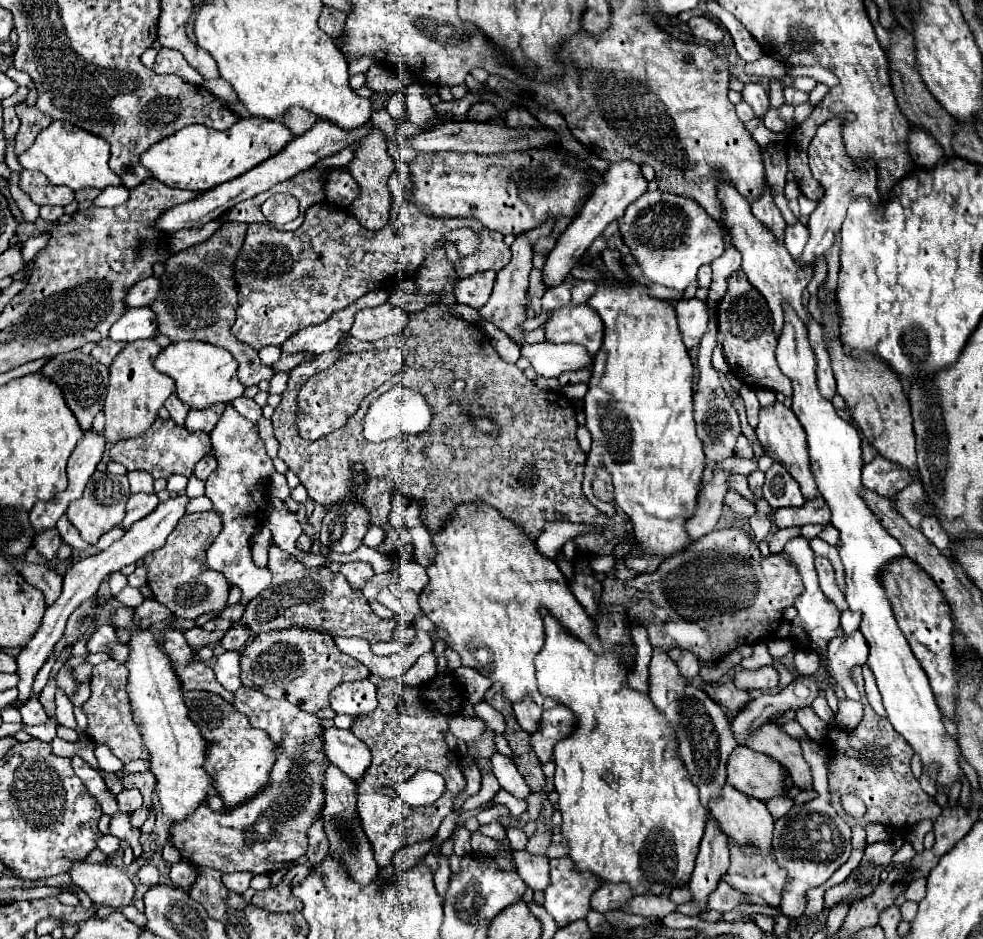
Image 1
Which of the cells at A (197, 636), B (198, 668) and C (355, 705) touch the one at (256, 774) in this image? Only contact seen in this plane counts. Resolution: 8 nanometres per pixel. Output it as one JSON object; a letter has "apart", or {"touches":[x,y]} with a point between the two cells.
{"A":"apart","B":{"touches":[210,691]},"C":"apart"}

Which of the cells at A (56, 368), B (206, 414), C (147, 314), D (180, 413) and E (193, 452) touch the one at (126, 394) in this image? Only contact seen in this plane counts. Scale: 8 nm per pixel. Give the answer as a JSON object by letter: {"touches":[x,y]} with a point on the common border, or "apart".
{"A":{"touches":[106,388]},"B":"apart","C":{"touches":[139,339]},"D":{"touches":[166,398]},"E":{"touches":[139,435]}}

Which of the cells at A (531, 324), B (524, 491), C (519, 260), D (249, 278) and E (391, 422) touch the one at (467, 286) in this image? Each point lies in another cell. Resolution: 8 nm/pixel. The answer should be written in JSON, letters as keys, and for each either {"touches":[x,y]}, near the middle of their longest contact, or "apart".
{"A":"apart","B":{"touches":[453,291]},"C":{"touches":[491,291]},"D":{"touches":[478,271]},"E":"apart"}

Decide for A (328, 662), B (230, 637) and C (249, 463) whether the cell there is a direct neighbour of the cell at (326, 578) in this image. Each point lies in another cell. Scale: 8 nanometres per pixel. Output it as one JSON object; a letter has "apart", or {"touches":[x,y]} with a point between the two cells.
{"A":{"touches":[298,625]},"B":{"touches":[247,626]},"C":{"touches":[265,587]}}

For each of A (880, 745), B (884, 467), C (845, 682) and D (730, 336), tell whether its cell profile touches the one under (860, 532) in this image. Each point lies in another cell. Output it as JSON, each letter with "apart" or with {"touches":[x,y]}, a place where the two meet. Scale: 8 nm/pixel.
{"A":{"touches":[899,734]},"B":{"touches":[861,475]},"C":{"touches":[866,643]},"D":{"touches":[781,369]}}

